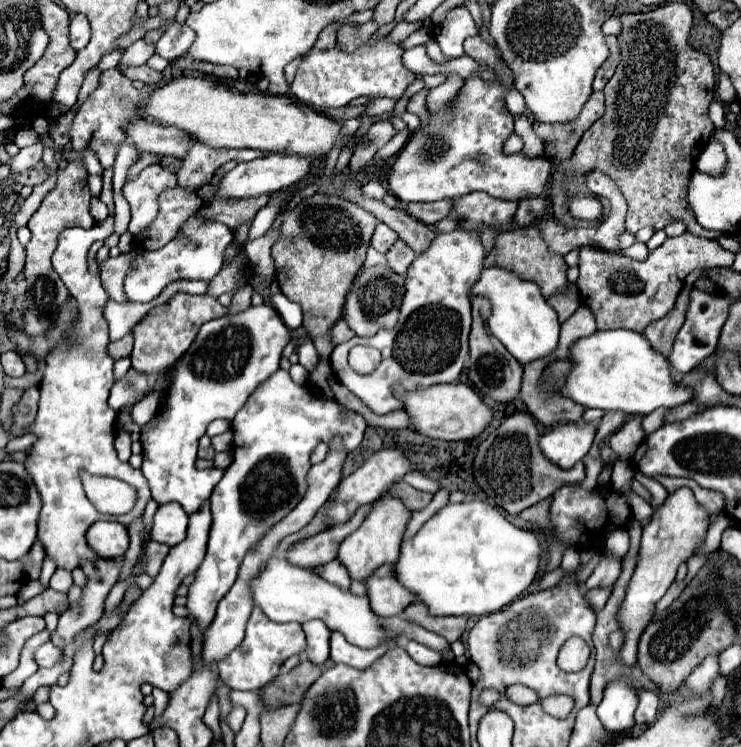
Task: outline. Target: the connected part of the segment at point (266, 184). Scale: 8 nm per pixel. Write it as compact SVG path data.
M269 154L265 158L257 158L251 162L239 162L231 172L223 176L219 182L219 192L215 198L249 198L259 194L273 194L291 184L297 184L311 172L313 158L311 156L293 156L293 154Z

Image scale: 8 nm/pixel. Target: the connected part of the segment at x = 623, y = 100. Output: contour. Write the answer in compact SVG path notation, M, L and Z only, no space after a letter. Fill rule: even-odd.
M665 4L665 6L657 6L655 10L645 12L645 14L623 14L623 16L619 16L619 18L621 18L621 24L623 24L623 30L621 30L621 34L619 34L621 62L619 62L619 66L617 66L613 78L607 82L607 86L605 86L605 90L603 90L603 92L605 92L605 106L607 106L607 110L605 110L605 114L583 134L581 142L579 142L577 148L575 148L573 158L567 160L567 162L563 162L563 164L559 164L559 166L555 166L555 172L553 172L553 188L551 188L551 210L553 210L553 216L555 216L565 228L575 228L575 220L573 220L571 216L565 216L565 214L567 214L567 208L565 208L565 192L563 192L563 188L561 188L561 174L563 174L563 172L575 172L575 174L577 174L577 180L579 180L581 184L585 184L587 174L599 170L599 172L605 172L605 174L621 188L621 192L623 192L623 196L625 196L625 200L627 200L627 204L629 204L629 210L627 210L627 230L639 230L639 228L643 228L643 226L651 226L651 228L655 228L655 230L663 230L667 224L681 220L681 222L687 224L687 232L691 232L691 234L695 234L695 236L719 238L721 232L705 230L705 228L701 228L701 226L693 220L693 214L691 214L691 210L687 208L687 202L685 202L687 184L689 184L689 178L691 178L691 172L693 172L693 162L695 162L697 156L705 150L705 146L709 144L709 138L711 138L711 134L713 134L713 130L715 130L713 122L711 122L709 116L707 116L707 106L709 106L709 102L715 98L715 72L713 72L713 64L711 64L709 56L703 54L701 50L695 50L695 48L689 44L691 10L689 10L687 4Z

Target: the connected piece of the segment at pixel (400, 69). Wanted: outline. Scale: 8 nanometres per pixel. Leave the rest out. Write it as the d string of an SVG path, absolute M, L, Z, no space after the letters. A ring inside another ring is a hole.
M379 38L375 44L365 42L353 54L343 54L337 46L331 50L311 50L297 70L291 94L313 108L341 108L359 96L389 96L399 100L415 78L415 74L401 64L401 54L403 50L397 44L387 44L385 38Z

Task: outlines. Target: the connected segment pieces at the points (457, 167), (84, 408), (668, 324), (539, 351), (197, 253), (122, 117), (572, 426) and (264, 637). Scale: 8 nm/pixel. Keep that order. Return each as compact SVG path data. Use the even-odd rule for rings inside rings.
M479 34L465 40L465 54L479 66L489 68L495 80L477 78L479 74L469 76L451 102L451 122L443 110L429 114L429 122L419 126L397 154L387 174L389 190L405 204L453 200L477 190L513 202L547 194L551 188L551 162L547 158L527 158L523 152L503 152L505 140L513 134L513 116L505 108L505 96L513 88L513 72L509 72L497 48Z
M113 216L95 224L89 230L67 228L59 234L59 246L53 254L53 268L61 276L69 294L79 302L79 320L75 322L75 340L57 346L43 366L41 378L41 400L35 424L29 428L39 440L33 444L25 468L33 476L33 482L41 494L43 508L39 516L39 540L45 546L49 558L55 560L59 568L73 570L83 560L95 560L97 554L85 544L87 528L97 520L126 520L128 526L133 518L141 516L147 500L151 498L147 480L141 470L125 464L117 458L113 440L117 412L107 406L107 396L113 386L113 360L107 356L105 348L109 342L109 326L103 316L109 294L101 286L99 274L89 270L87 252L91 244L99 238L113 234ZM81 472L95 476L115 476L139 490L139 500L129 514L123 516L103 516L87 500L81 486Z
M685 286L675 302L675 308L669 312L669 316L657 320L657 322L651 322L647 328L645 328L645 338L649 340L651 348L655 352L661 352L665 358L669 356L671 348L673 348L673 340L675 340L675 334L677 330L681 328L683 320L685 320L685 308L687 308L687 302L689 302L689 292L691 292L691 286Z
M491 266L491 268L483 270L483 274L477 280L477 284L471 288L471 296L489 298L489 302L491 302L491 314L487 318L489 330L519 360L519 364L525 364L525 362L531 362L531 360L537 360L537 358L545 358L547 354L551 354L555 350L557 338L559 338L557 312L547 304L547 300L543 298L541 290L531 280L521 280L521 276L517 276L515 272L507 272L505 268Z
M193 214L181 224L177 236L161 250L142 251L131 256L131 268L125 276L125 294L129 302L151 302L173 280L205 280L209 282L223 266L225 248L233 242L233 232L225 224L209 224ZM187 240L187 242L183 242Z
M117 68L105 70L99 80L99 88L85 100L85 104L77 110L73 124L71 124L71 138L73 150L93 150L101 160L103 168L111 168L115 160L115 146L125 142L123 124L127 124L135 116L135 106L139 100L139 90L133 82L123 76Z
M561 422L551 426L539 440L543 454L561 468L577 464L595 440L595 424Z
M253 608L251 618L247 622L245 640L223 662L219 662L221 682L227 684L231 690L261 690L265 684L269 684L277 676L279 666L287 658L305 652L305 648L307 648L307 642L305 642L301 624L277 624L269 620L261 612L261 608Z

